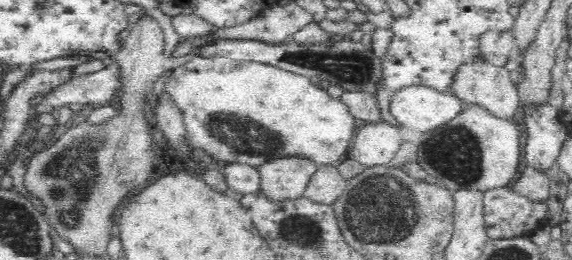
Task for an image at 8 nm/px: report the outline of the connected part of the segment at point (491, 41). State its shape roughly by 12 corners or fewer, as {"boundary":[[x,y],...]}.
{"boundary":[[488,30],[477,41],[480,57],[503,67],[517,42],[510,31]]}

